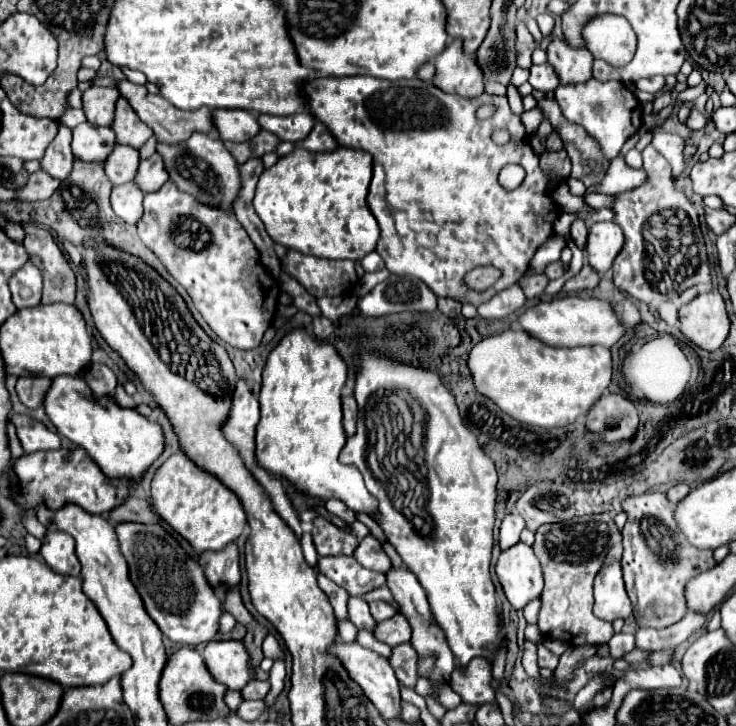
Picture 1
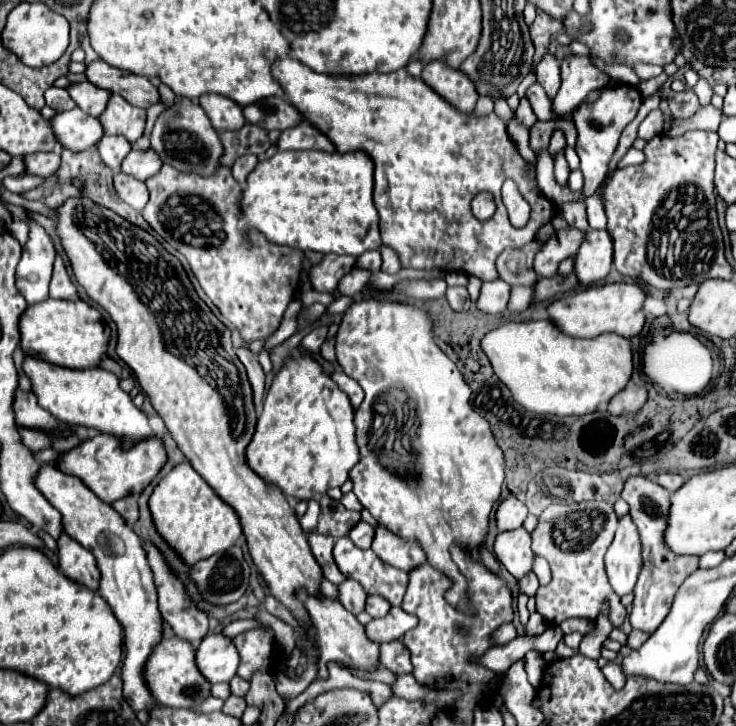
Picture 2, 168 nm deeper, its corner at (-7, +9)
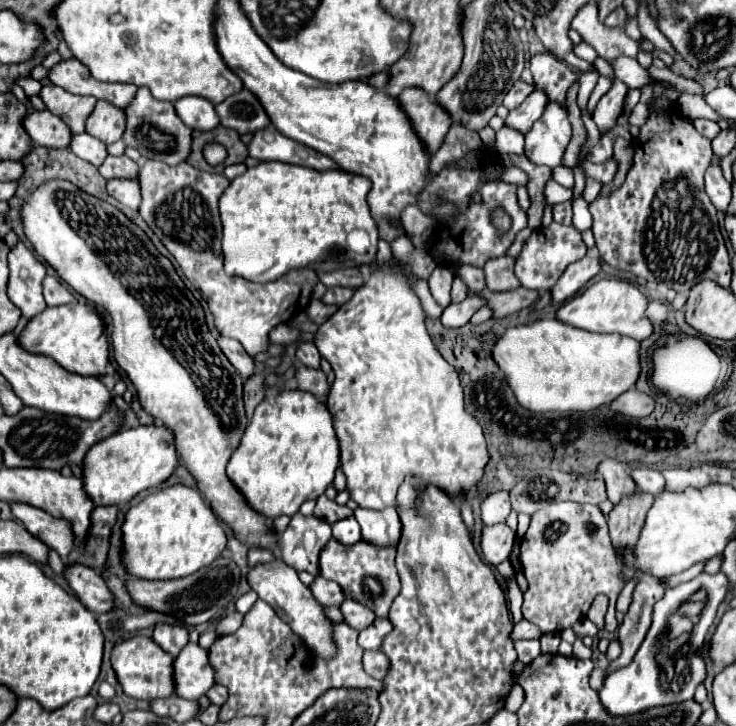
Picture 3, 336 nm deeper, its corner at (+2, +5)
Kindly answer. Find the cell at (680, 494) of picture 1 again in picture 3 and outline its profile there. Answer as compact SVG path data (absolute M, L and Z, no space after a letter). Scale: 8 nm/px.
M635 468L633 470L633 480L637 482L641 492L647 492L647 494L653 494L653 496L657 496L659 492L665 490L665 478L657 470Z

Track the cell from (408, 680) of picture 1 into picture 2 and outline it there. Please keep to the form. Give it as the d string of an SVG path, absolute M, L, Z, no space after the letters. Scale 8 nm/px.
M398 640L388 642L388 644L380 644L380 666L394 672L394 674L412 672L410 652Z

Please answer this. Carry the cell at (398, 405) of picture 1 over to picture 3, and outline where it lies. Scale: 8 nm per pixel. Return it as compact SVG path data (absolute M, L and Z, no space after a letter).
M387 266L373 272L353 298L319 326L315 346L331 364L335 382L327 406L335 416L337 436L341 442L341 470L347 478L351 500L361 508L383 510L397 508L397 490L411 476L413 486L437 486L449 498L469 494L485 474L489 452L479 422L463 408L463 388L457 370L443 360L425 330L425 312L409 282L389 272Z

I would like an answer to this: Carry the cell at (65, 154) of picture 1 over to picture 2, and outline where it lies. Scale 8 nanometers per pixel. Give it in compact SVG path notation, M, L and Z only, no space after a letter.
M56 144L56 148L50 152L38 152L38 154L24 156L26 172L34 176L44 176L44 178L52 176L60 166L60 152L62 152L62 146Z

